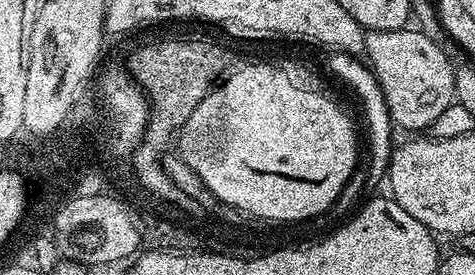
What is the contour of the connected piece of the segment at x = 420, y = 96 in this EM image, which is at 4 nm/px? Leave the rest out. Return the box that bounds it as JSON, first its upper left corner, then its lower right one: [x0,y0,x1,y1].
[366,27,456,134]

